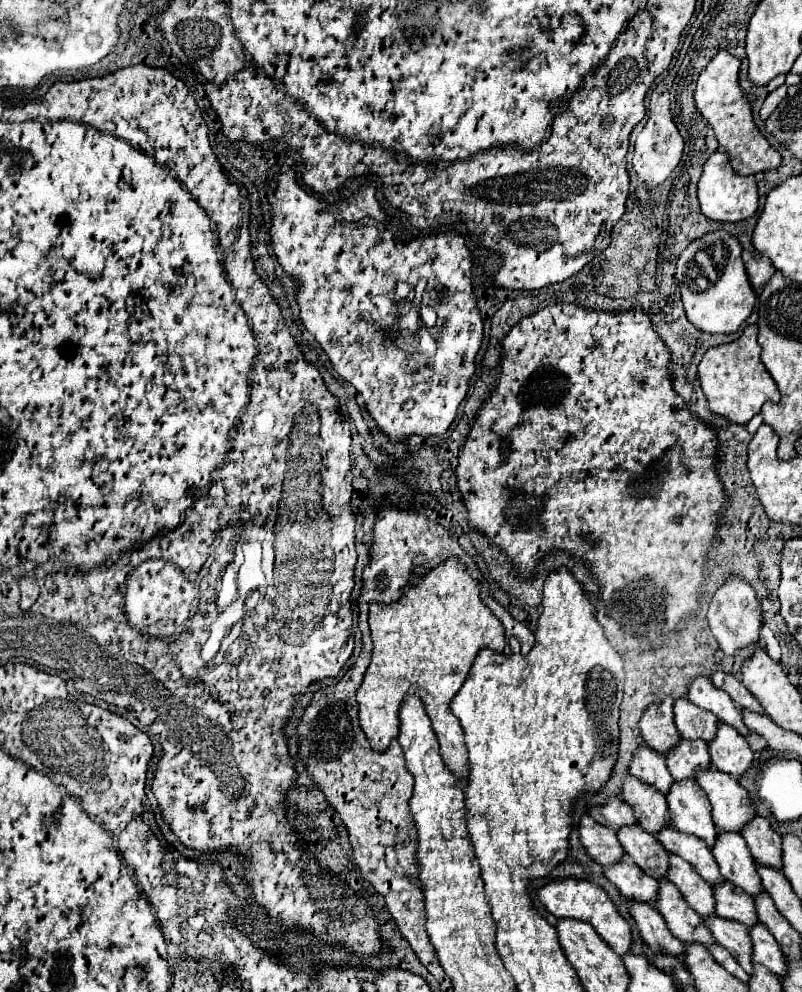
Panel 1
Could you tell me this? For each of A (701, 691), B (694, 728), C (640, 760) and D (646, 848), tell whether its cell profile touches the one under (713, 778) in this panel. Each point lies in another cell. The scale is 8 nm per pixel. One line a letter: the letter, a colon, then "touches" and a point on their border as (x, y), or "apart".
A: apart
B: apart
C: apart
D: apart

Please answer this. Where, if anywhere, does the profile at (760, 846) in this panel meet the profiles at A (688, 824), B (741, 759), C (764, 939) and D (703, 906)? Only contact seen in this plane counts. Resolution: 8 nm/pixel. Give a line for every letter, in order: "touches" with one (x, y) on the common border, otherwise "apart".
A: apart
B: apart
C: apart
D: apart

